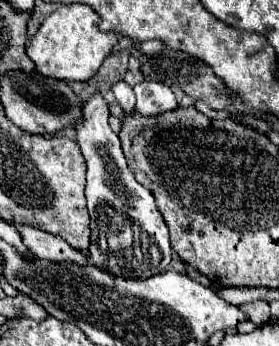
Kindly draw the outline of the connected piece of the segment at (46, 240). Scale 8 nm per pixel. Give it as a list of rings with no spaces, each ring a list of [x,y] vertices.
[[[17,227],[25,245],[31,249],[31,253],[39,259],[47,259],[51,263],[75,263],[75,265],[87,265],[87,257],[73,249],[63,239],[49,235],[35,227]]]

